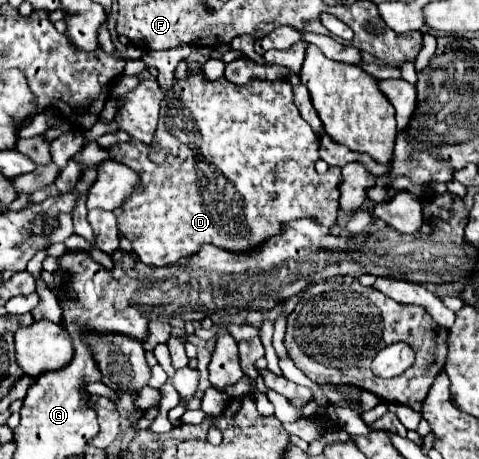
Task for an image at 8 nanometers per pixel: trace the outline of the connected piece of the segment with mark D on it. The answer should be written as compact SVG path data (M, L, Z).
M191 67L189 69L189 79L187 81L175 81L173 89L167 91L163 101L161 101L161 117L159 117L155 141L151 145L145 145L145 143L139 143L137 139L129 139L127 143L113 145L109 151L111 151L111 157L115 157L115 161L121 161L127 167L131 167L141 179L135 193L123 203L125 213L117 221L119 221L119 231L133 243L133 251L147 265L173 265L179 259L197 253L203 243L215 243L217 247L223 247L227 251L247 251L247 249L263 243L263 239L267 239L271 235L277 235L281 231L281 225L291 221L291 219L315 217L325 227L333 227L337 223L337 209L339 209L338 183L341 168L329 167L327 172L323 174L315 171L315 163L319 161L319 135L313 133L309 123L301 119L299 109L293 103L293 87L287 81L275 81L275 83L253 81L245 87L233 85L227 79L207 83L201 75L201 69Z

